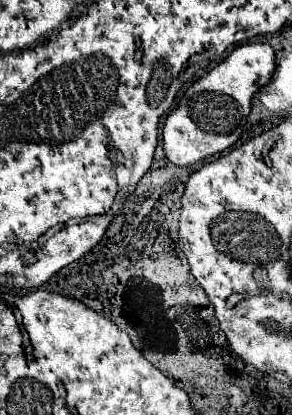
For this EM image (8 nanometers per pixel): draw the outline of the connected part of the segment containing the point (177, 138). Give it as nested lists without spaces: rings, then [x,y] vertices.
[[[248,42],[236,46],[224,62],[194,82],[184,92],[178,108],[168,114],[162,128],[166,158],[176,166],[192,166],[198,160],[232,148],[250,116],[250,102],[254,94],[266,86],[272,72],[274,50],[270,44]]]

